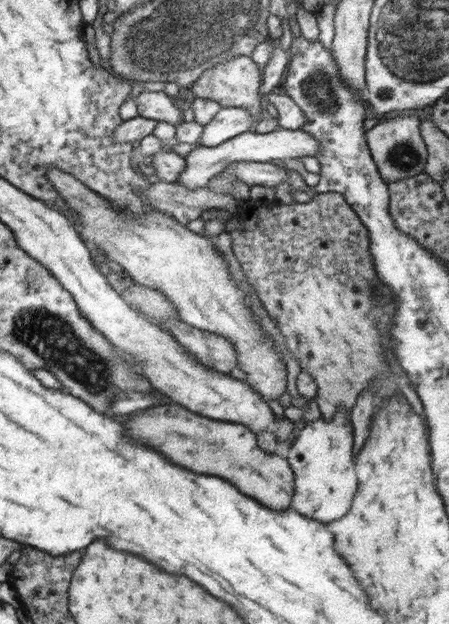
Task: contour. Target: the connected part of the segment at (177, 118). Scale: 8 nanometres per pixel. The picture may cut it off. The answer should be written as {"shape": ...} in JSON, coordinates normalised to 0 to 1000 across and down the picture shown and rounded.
{"shape":[[[316,146],[303,157],[307,186],[339,194],[365,194],[390,204],[410,197],[403,159],[379,157],[370,149]]]}

